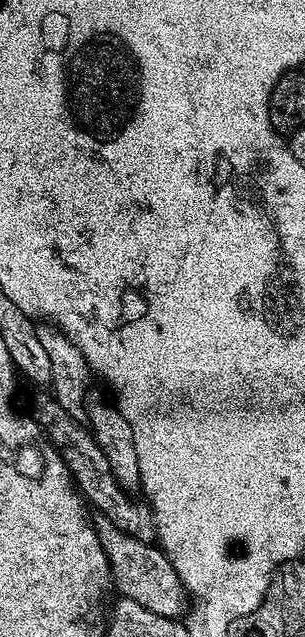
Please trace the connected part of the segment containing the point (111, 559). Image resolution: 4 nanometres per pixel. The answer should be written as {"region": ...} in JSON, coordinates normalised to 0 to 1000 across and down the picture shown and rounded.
{"region":[[[321,808],[305,816],[305,830],[318,835],[325,851],[351,870],[367,922],[387,923],[407,940],[456,945],[456,951],[498,958],[505,964],[534,964],[534,970],[574,973],[610,965],[607,922],[593,917],[587,901],[574,901],[574,889],[561,889],[561,882],[511,852],[420,841],[377,826],[377,819],[364,819],[338,808]]]}

